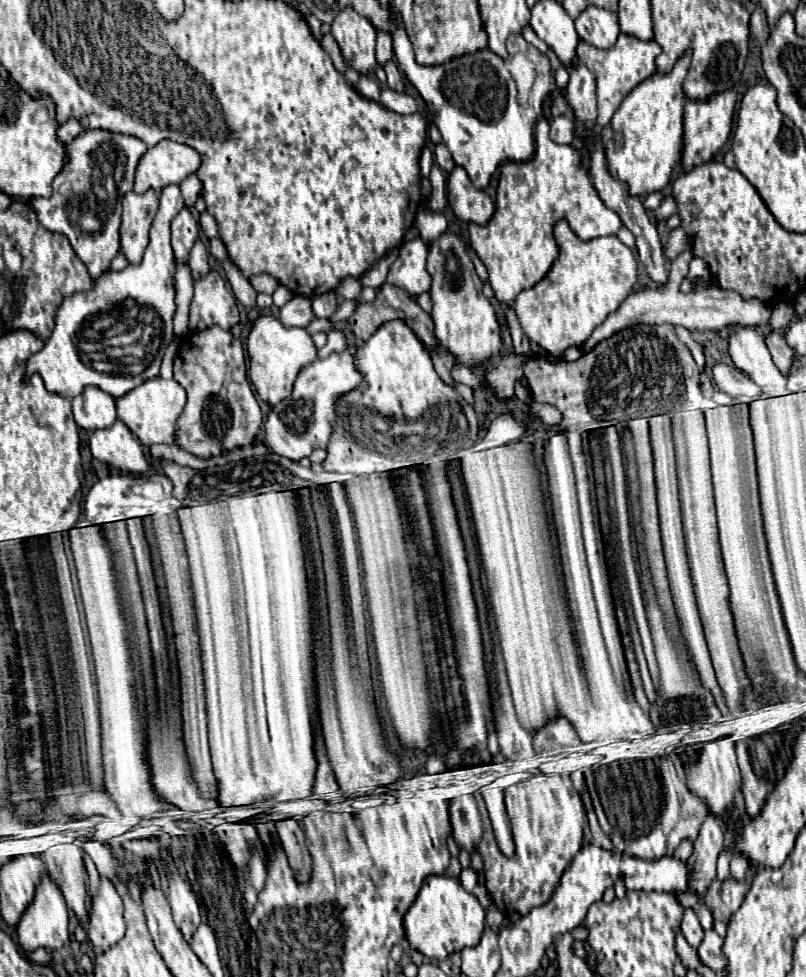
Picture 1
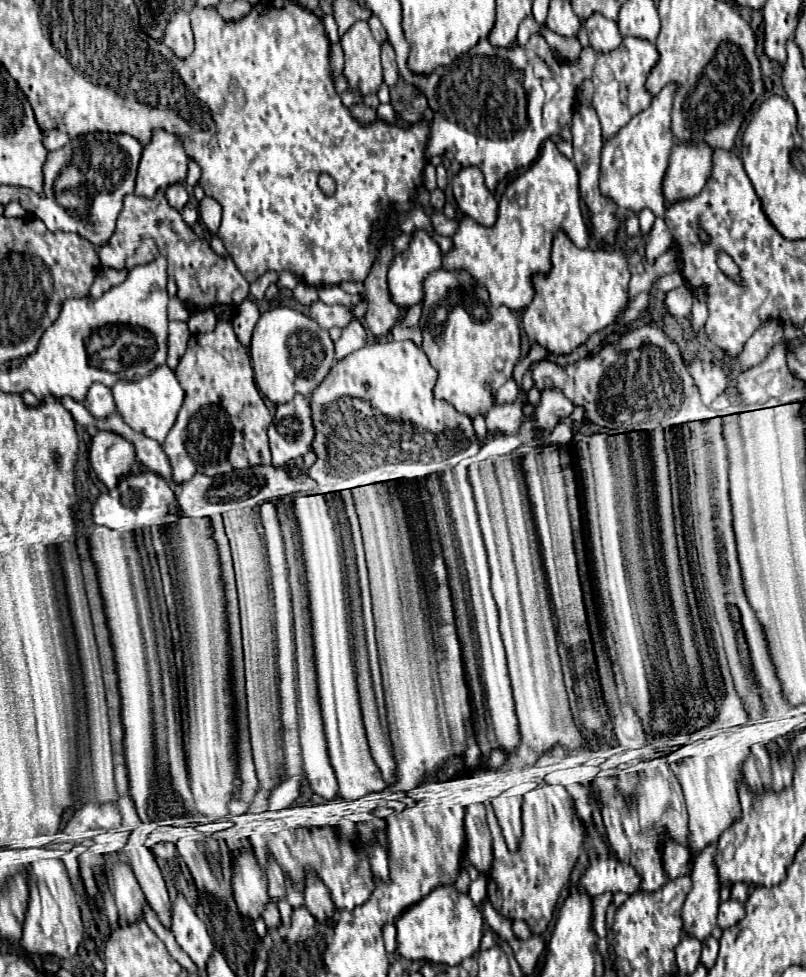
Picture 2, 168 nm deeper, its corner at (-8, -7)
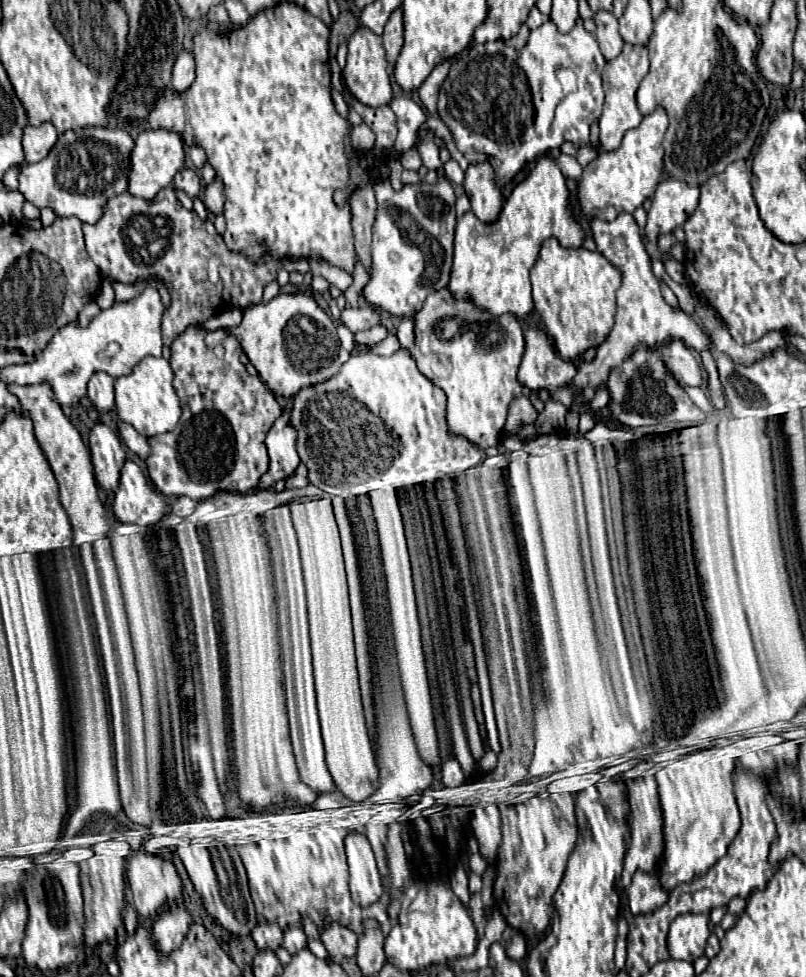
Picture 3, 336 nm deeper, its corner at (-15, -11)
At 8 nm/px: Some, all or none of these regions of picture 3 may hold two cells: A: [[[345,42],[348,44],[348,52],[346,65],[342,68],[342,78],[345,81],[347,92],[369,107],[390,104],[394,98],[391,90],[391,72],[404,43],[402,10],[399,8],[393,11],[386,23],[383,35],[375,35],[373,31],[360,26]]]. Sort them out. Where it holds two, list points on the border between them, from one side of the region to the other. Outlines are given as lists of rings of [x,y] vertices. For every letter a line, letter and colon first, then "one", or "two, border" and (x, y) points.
A: two, border (380, 36), (386, 63), (391, 70)

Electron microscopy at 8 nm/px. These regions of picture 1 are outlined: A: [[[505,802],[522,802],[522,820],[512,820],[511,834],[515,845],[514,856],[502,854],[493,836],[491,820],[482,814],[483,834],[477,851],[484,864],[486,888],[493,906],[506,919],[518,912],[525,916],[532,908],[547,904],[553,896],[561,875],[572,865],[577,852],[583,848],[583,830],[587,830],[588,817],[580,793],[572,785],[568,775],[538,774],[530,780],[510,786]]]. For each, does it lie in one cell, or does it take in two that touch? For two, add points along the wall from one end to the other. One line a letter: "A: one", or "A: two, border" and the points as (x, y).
A: one

